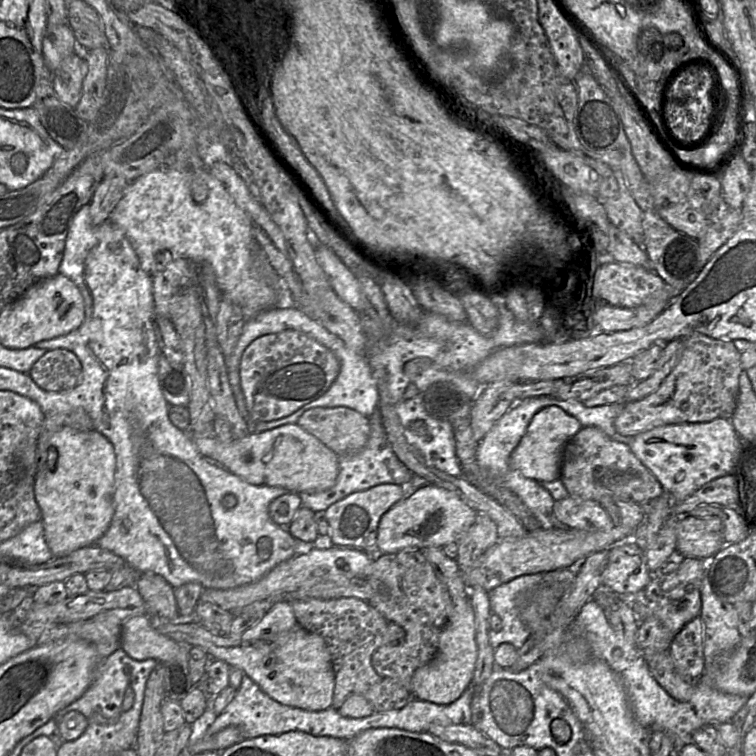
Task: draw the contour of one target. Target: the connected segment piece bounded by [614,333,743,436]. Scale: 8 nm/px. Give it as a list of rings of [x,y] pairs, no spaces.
[[[700,333],[687,336],[684,351],[676,366],[654,392],[626,403],[614,421],[616,431],[624,436],[635,436],[667,424],[731,419],[739,394],[739,377],[743,371],[741,354],[733,341]]]

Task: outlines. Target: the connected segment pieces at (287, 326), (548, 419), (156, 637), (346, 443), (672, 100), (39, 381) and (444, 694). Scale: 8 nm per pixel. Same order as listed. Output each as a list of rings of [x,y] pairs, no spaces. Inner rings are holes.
[[[293,307],[291,309],[284,309],[284,310],[265,310],[259,313],[258,315],[256,315],[254,318],[248,320],[242,328],[242,332],[239,336],[239,339],[232,353],[227,359],[224,359],[224,361],[228,369],[229,382],[233,391],[237,408],[240,414],[242,415],[242,417],[245,419],[245,421],[249,422],[250,431],[253,430],[253,426],[256,424],[256,422],[251,419],[248,413],[246,403],[245,403],[245,397],[241,388],[240,361],[241,361],[242,354],[245,351],[245,349],[249,346],[249,344],[252,343],[257,338],[269,334],[280,333],[285,330],[294,330],[294,331],[300,331],[305,333],[306,335],[315,339],[321,345],[331,350],[333,353],[338,353],[344,359],[344,361],[350,361],[351,364],[358,363],[358,355],[361,355],[361,354],[354,355],[345,346],[344,342],[338,336],[329,332],[326,328],[321,326],[316,321],[310,319],[297,307]]]
[[[548,406],[532,418],[525,435],[509,459],[510,470],[518,470],[536,481],[560,479],[563,450],[566,443],[582,428],[581,423],[558,406]]]
[[[135,616],[128,619],[122,628],[122,649],[133,659],[144,661],[154,659],[164,663],[173,660],[179,652],[179,643],[159,633],[147,616]]]
[[[348,407],[309,409],[299,418],[297,425],[319,439],[337,456],[360,451],[370,435],[369,418]]]
[[[693,64],[682,71],[667,92],[665,115],[673,134],[680,140],[695,142],[709,131],[717,112],[715,78],[704,64]]]
[[[66,349],[47,351],[32,366],[29,376],[43,390],[62,392],[77,386],[81,377],[81,363]]]
[[[469,598],[454,599],[451,613],[439,635],[436,655],[413,674],[411,681],[413,696],[436,704],[454,702],[472,682],[477,655],[474,609]]]

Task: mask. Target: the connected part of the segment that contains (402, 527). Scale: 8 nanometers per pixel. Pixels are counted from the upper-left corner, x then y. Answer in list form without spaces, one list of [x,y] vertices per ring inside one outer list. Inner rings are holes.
[[[427,484],[391,507],[380,519],[375,548],[379,553],[396,553],[405,548],[442,548],[457,542],[474,523],[478,512],[458,493]]]

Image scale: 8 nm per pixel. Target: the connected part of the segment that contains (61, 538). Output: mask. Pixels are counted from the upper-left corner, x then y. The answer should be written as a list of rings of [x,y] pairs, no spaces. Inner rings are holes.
[[[68,426],[52,436],[50,446],[46,460],[37,462],[35,497],[41,509],[46,543],[54,558],[62,558],[78,549],[96,545],[108,530],[114,515],[116,455],[113,444],[102,433]]]

